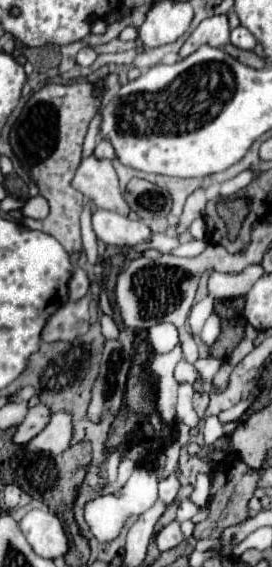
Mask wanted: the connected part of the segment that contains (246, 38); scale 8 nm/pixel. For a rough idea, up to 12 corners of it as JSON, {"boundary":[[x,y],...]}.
{"boundary":[[242,25],[232,29],[230,41],[238,49],[256,47],[254,35]]}

